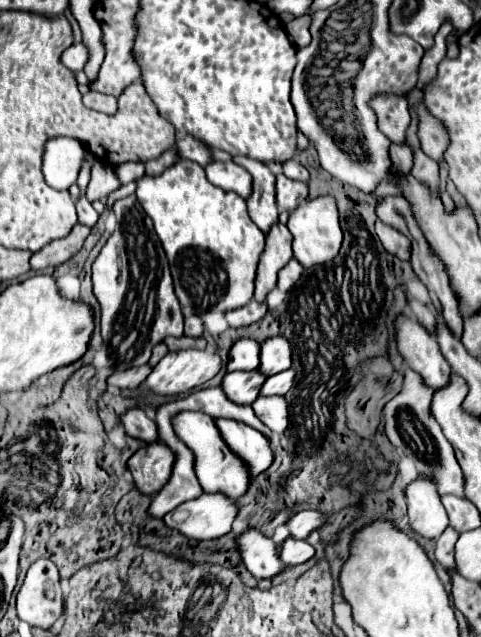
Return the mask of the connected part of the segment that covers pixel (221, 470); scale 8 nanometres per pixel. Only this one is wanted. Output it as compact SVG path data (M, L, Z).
M180 412L174 416L174 432L190 446L190 450L196 456L196 476L200 480L200 486L204 492L226 492L232 500L246 494L250 486L250 470L242 458L238 458L220 436L220 430L214 422L214 418L202 414L202 412Z

